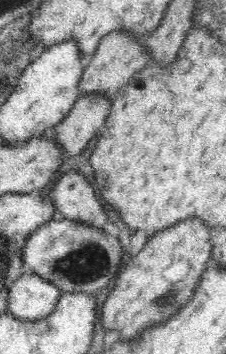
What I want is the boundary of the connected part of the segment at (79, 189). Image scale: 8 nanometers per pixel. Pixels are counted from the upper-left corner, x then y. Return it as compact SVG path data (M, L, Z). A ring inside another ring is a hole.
M78 171L64 174L48 195L53 201L56 215L61 219L102 228L108 222L108 211L99 202L90 182Z

